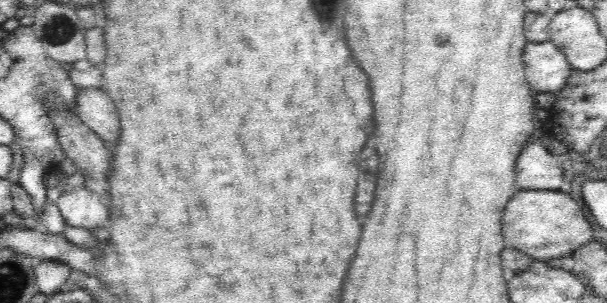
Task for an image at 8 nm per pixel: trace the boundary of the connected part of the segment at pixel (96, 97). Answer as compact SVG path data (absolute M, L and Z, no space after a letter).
M97 88L79 89L74 111L80 120L104 142L118 140L120 122L116 108L106 92Z

